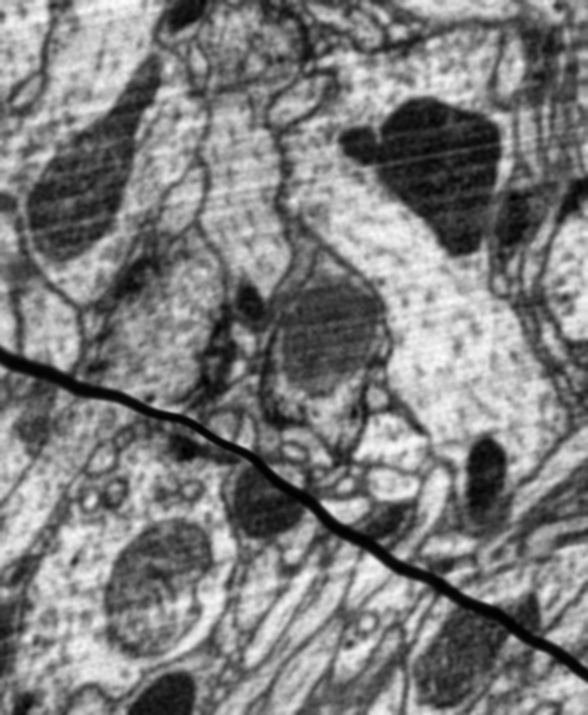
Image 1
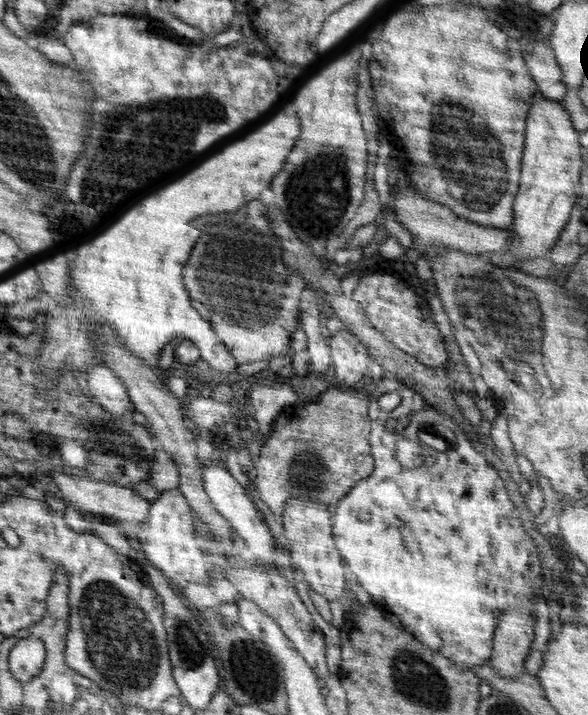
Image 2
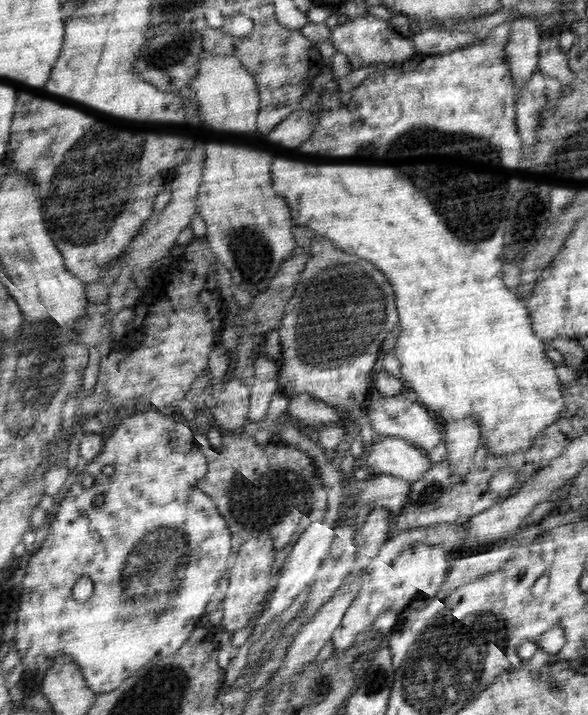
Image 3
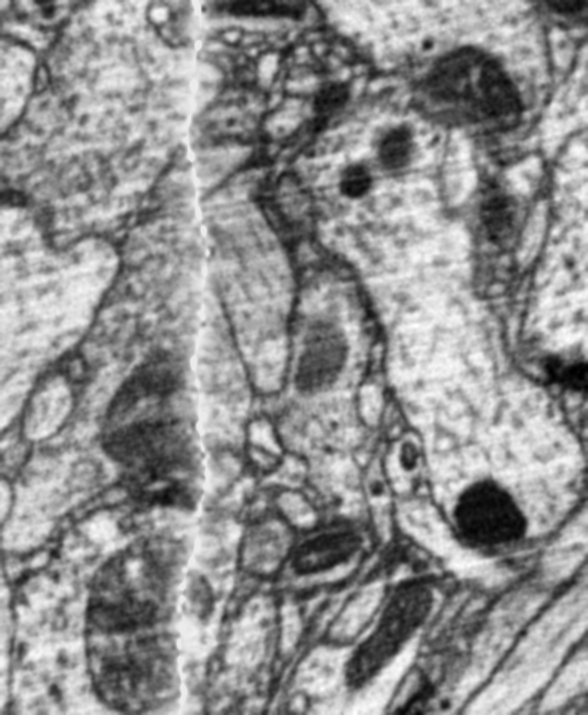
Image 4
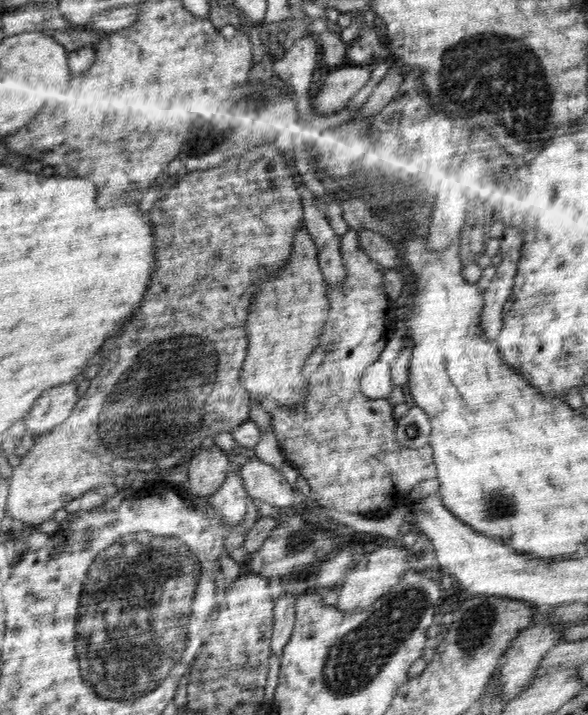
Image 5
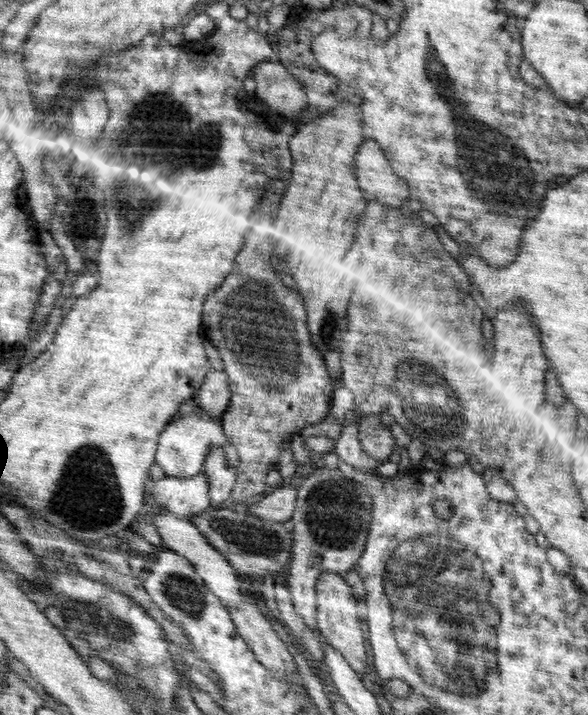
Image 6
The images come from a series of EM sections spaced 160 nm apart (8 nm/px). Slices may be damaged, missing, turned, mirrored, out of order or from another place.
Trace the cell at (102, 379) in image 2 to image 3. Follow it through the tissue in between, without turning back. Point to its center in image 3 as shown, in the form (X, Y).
(461, 438)

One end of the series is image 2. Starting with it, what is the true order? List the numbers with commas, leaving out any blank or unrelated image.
2, 3, 1, 6, 4, 5

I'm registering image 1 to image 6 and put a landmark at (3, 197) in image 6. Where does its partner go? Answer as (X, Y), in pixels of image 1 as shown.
(585, 187)

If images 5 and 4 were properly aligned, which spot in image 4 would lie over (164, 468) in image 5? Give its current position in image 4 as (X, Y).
(169, 481)

